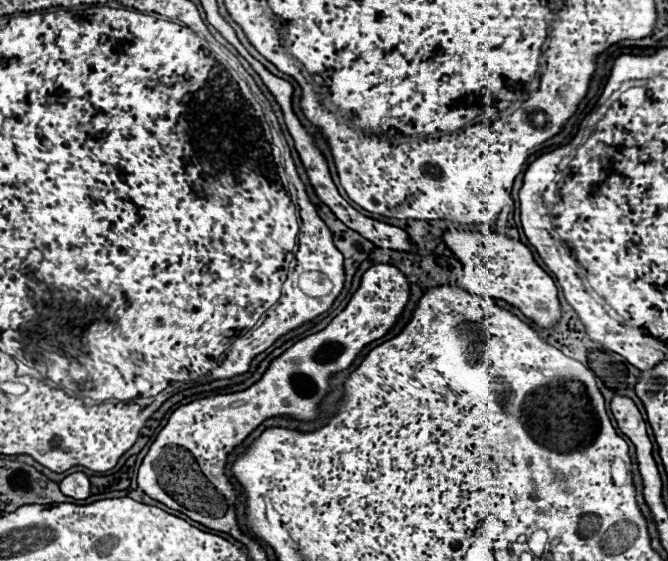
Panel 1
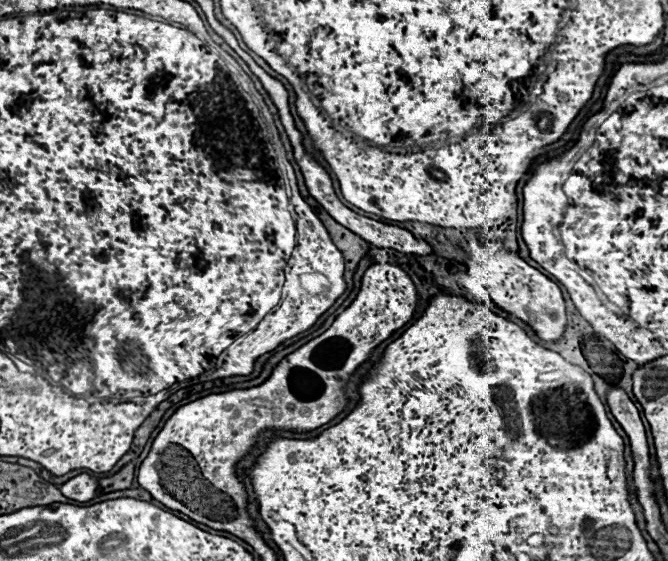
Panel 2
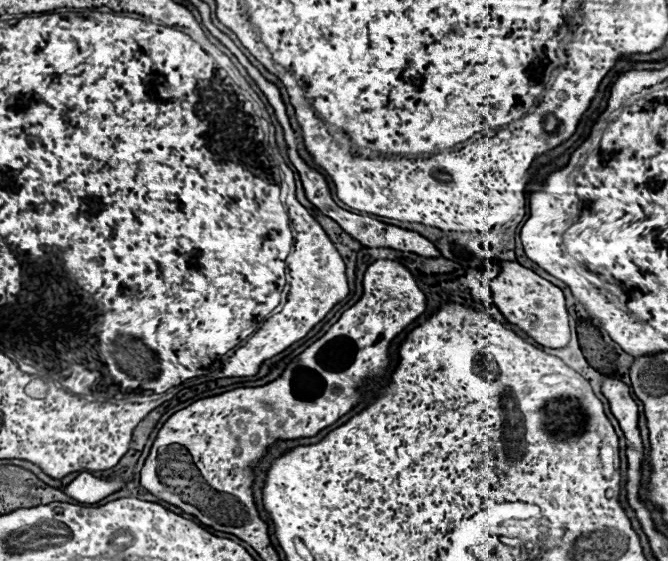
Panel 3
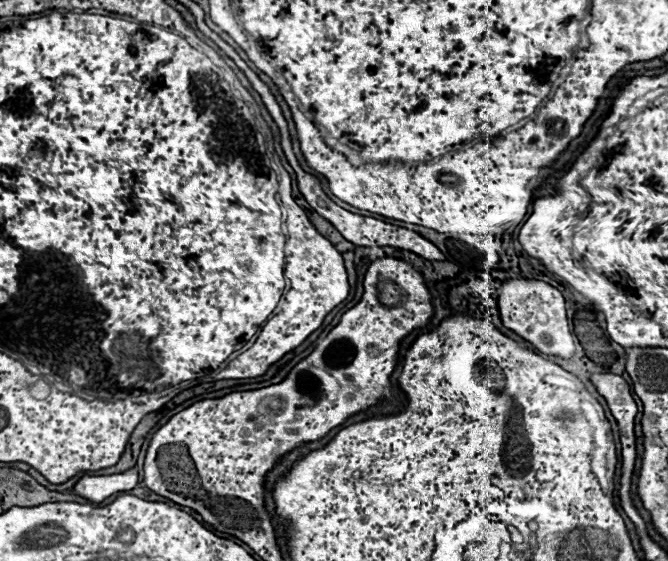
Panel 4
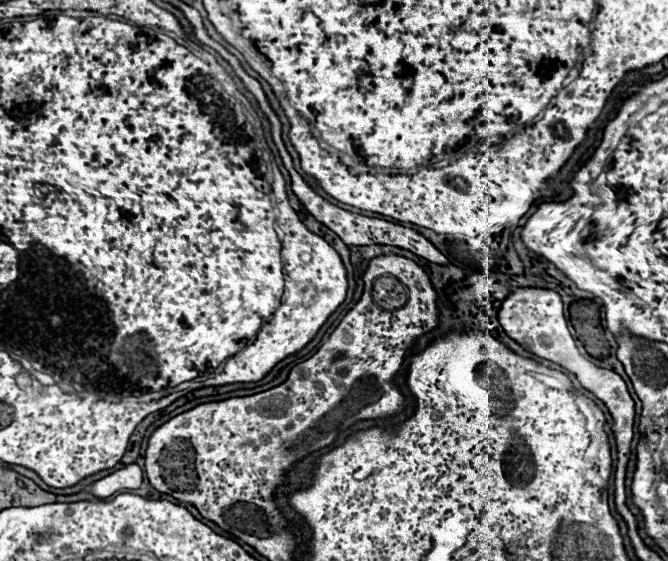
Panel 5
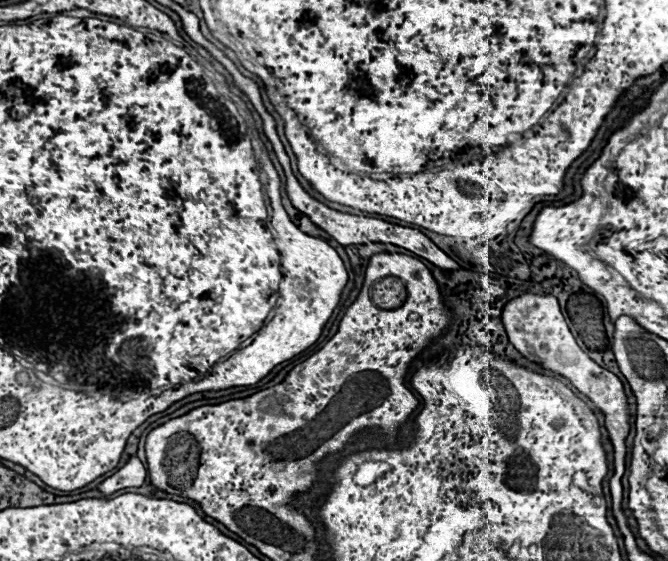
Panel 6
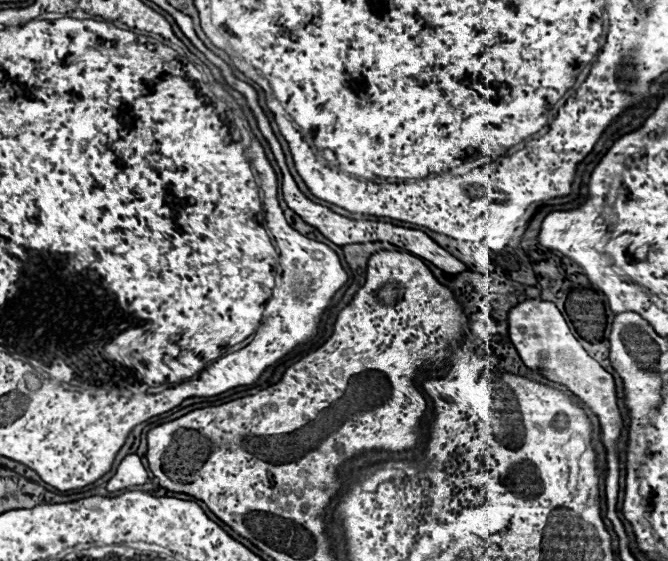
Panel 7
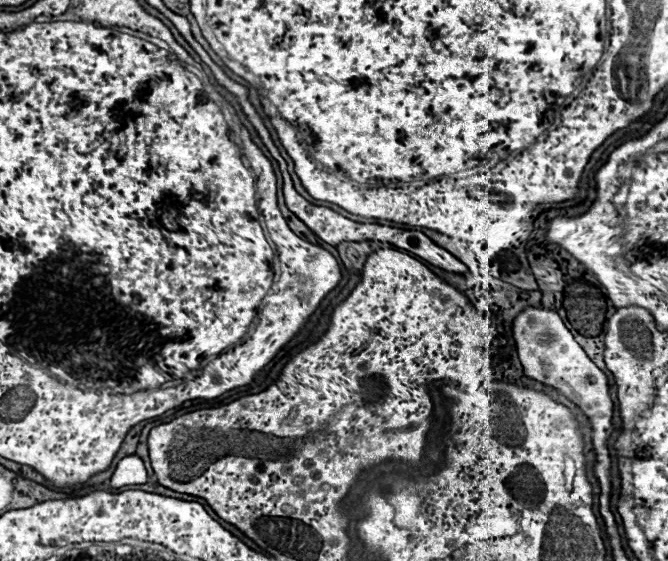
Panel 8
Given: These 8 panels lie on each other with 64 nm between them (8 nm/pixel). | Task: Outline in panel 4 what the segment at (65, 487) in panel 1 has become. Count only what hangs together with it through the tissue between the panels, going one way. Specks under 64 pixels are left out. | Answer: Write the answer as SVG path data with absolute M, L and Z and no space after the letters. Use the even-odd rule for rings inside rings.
M130 468L126 472L112 476L84 476L74 486L74 494L84 496L90 502L102 502L116 492L136 488L136 484L138 484L138 470Z

